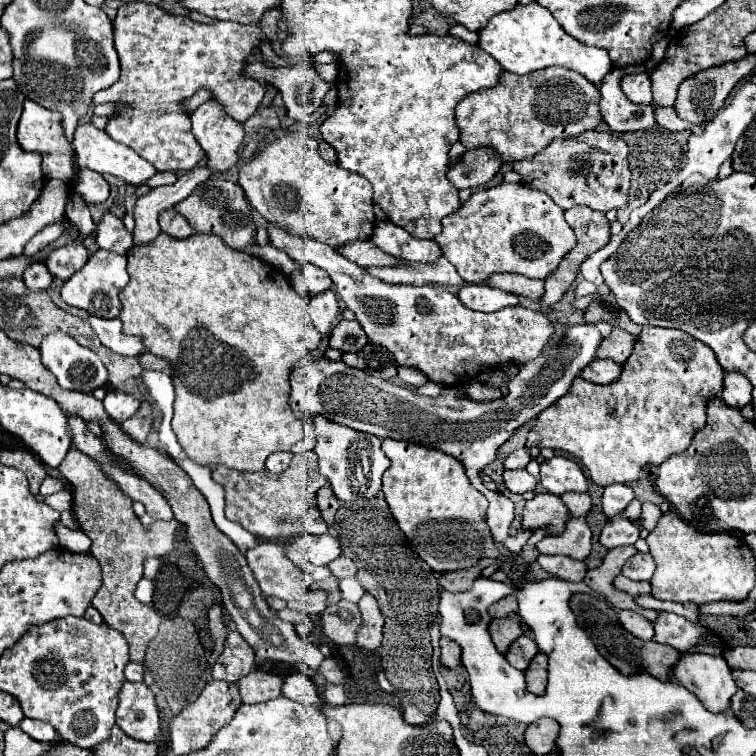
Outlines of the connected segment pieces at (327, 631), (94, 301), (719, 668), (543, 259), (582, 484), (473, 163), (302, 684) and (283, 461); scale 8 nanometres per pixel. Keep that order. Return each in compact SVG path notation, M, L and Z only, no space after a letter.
M338 601L336 605L330 605L322 611L324 635L336 645L354 645L360 625L362 617L356 603Z
M98 251L94 255L90 255L90 259L86 261L86 265L72 275L68 281L64 281L62 285L62 299L78 309L84 309L90 315L96 317L104 317L104 319L112 319L118 317L120 311L120 301L118 296L122 287L129 282L129 275L126 270L126 255L110 253L110 251Z
M682 653L672 667L672 675L692 691L708 711L728 711L730 697L736 693L736 683L722 655Z
M500 183L496 187L472 193L472 197L462 203L462 207L454 215L444 217L442 233L436 235L436 243L464 281L482 283L494 271L546 279L552 271L558 269L564 255L576 245L576 235L564 221L564 211L546 193L520 183Z
M552 457L540 465L540 483L548 493L564 495L568 491L584 493L588 481L582 473L582 467L568 457Z
M466 151L462 161L450 167L448 179L458 189L476 189L490 181L500 165L496 155L488 155L488 151Z
M304 673L288 675L284 679L284 685L282 685L282 695L292 699L292 701L308 703L308 707L320 709L320 697L316 695L316 689L314 689L312 681Z
M288 451L288 453L274 453L274 455L270 455L270 457L266 459L266 469L268 469L270 473L278 475L278 473L282 473L282 471L288 469L290 461L292 461L292 453L290 453L290 451Z

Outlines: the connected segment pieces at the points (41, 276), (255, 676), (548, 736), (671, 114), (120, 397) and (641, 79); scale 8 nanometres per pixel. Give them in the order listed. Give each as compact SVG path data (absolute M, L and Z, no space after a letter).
M34 263L32 267L28 267L22 279L30 291L48 291L52 285L52 275L48 273L44 263Z
M252 669L244 679L238 681L238 687L244 703L264 703L280 695L280 683L282 677Z
M538 719L528 725L524 741L536 755L548 755L556 749L556 737L560 735L560 725L554 719Z
M654 107L654 115L656 115L656 121L658 125L664 125L666 129L670 131L686 131L686 129L692 129L692 125L684 123L682 119L678 119L676 111L672 107Z
M108 391L104 399L104 409L114 421L126 421L138 413L140 401L122 391Z
M624 75L622 91L634 103L652 103L650 75Z

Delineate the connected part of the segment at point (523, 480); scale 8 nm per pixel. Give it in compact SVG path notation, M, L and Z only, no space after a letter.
M526 469L504 471L504 483L506 483L508 491L520 493L520 495L526 491L534 491L534 487L536 487L536 479Z

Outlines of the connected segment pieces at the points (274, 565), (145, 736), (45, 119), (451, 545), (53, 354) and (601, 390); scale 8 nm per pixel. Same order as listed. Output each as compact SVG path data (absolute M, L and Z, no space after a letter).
M262 541L254 549L246 551L246 559L262 595L280 597L284 601L300 601L314 583L312 575L300 571L286 557L286 543Z
M126 681L120 689L120 703L116 711L116 725L126 731L128 737L140 739L140 741L154 741L158 731L160 731L160 717L158 717L158 707L154 693L144 685L144 683L130 683Z
M26 99L24 101L24 111L18 123L18 143L24 151L38 151L42 155L42 171L48 179L62 179L68 181L74 175L74 147L66 139L64 127L62 127L62 117L60 113L48 111L42 105Z
M384 439L382 451L392 461L392 465L388 467L388 471L382 477L382 491L384 491L386 503L392 511L398 527L408 537L410 547L434 571L464 569L464 567L476 565L480 559L498 557L496 543L486 525L488 501L468 483L466 469L458 459L454 459L452 455L446 455L444 451L438 451L438 449L430 449L430 447L408 443L408 441L396 441L396 439Z
M52 333L44 337L40 345L40 355L42 355L42 363L46 365L46 369L52 371L52 375L58 379L58 385L64 389L92 393L94 389L104 387L108 383L108 371L104 363L100 361L100 357L64 333Z
M642 327L632 355L622 365L622 377L608 387L600 387L576 377L568 393L540 413L538 423L528 433L526 447L538 445L570 451L570 455L584 463L584 467L590 471L590 479L600 487L636 481L644 465L660 465L664 459L668 459L668 455L680 453L688 447L696 429L706 423L706 403L722 393L722 377L724 369L720 363L716 363L716 355L712 355L708 345L684 335L680 329Z

